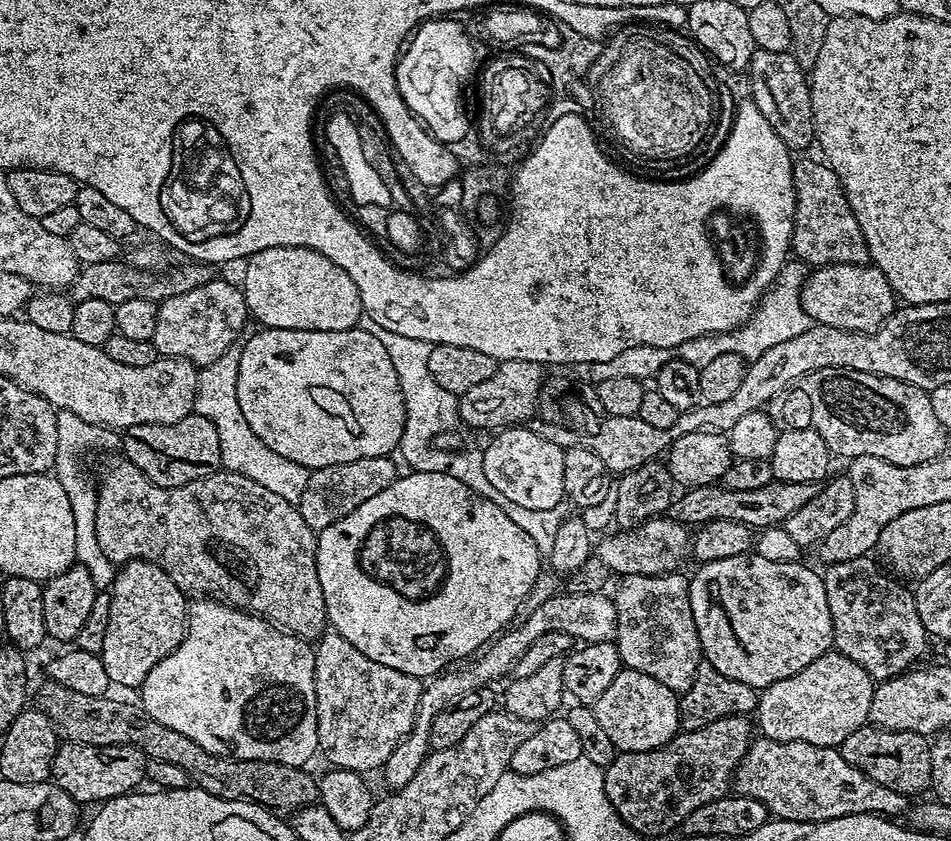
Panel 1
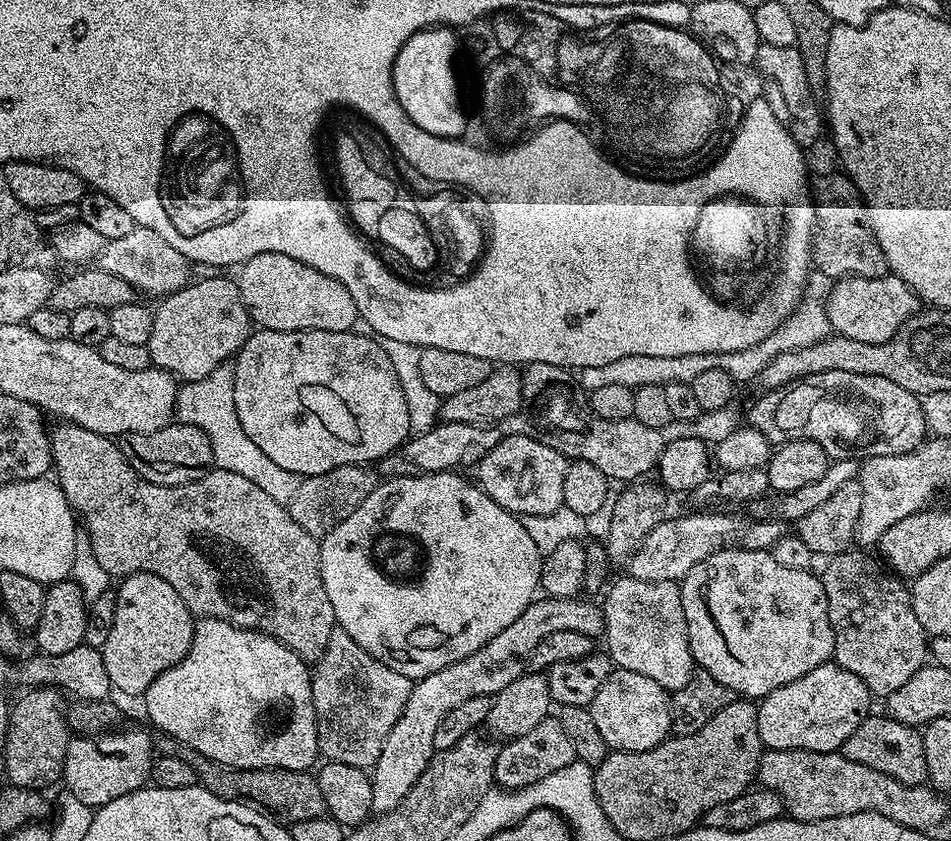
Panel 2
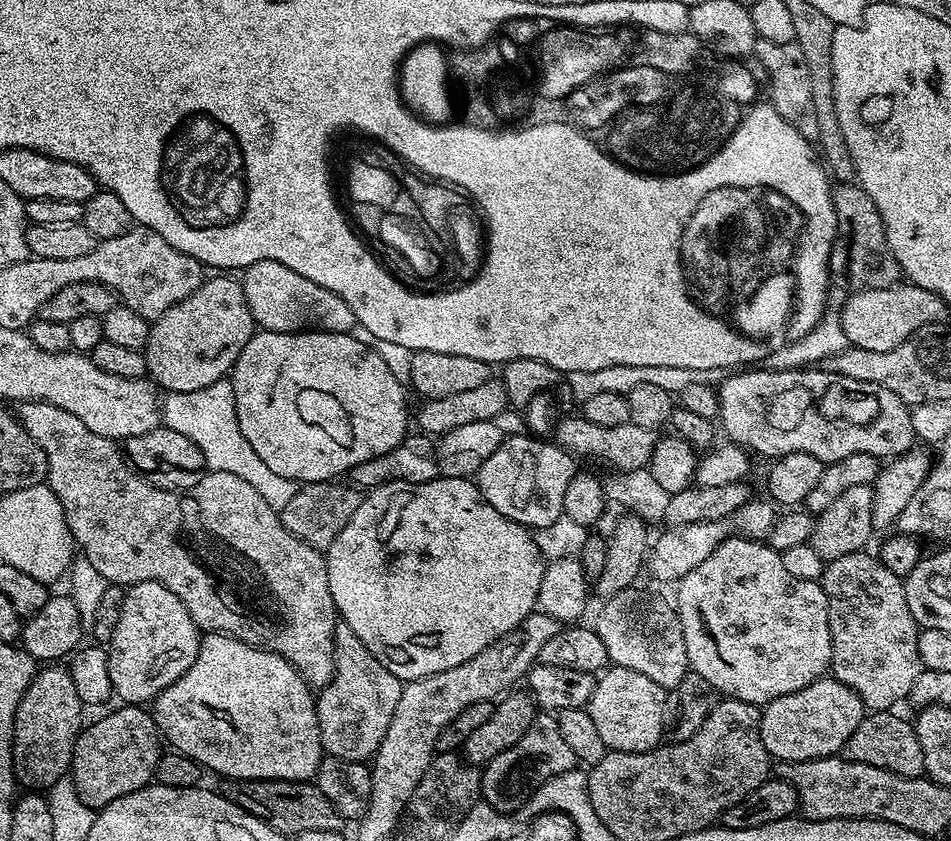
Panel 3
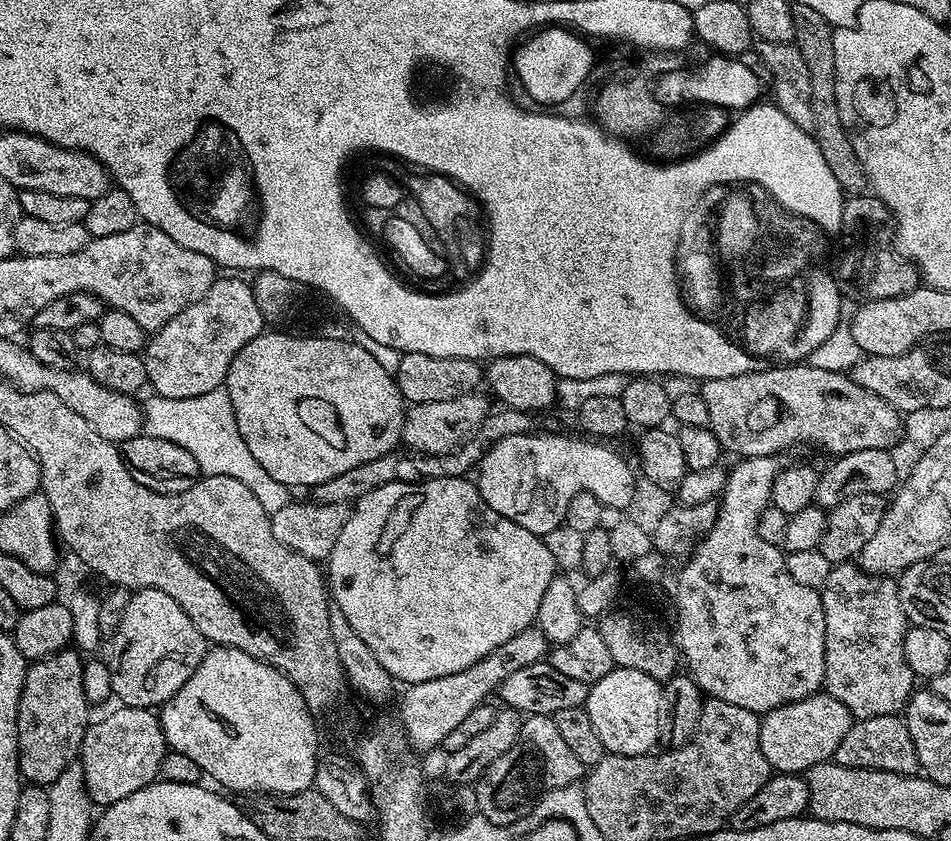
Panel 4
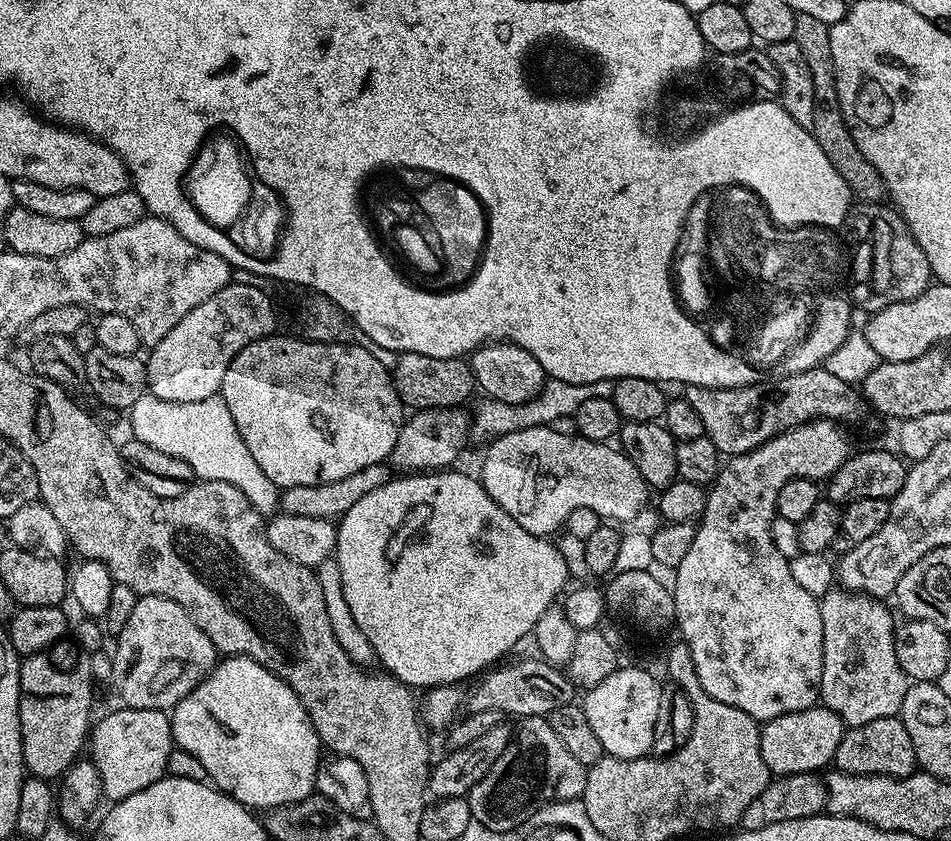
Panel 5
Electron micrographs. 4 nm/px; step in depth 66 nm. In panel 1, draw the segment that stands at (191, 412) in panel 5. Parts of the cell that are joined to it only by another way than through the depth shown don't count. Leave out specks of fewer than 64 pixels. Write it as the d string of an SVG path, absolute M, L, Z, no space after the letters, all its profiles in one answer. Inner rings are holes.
M244 340L233 342L222 354L222 358L214 358L214 362L203 365L196 377L195 415L210 418L214 422L214 430L218 430L218 446L220 462L227 471L242 474L258 486L266 486L278 494L278 498L286 498L286 502L299 505L302 490L306 490L309 469L298 466L298 462L290 462L290 458L282 458L282 454L274 454L254 430L250 430L250 422L242 418L242 406L238 404L238 362L242 358Z

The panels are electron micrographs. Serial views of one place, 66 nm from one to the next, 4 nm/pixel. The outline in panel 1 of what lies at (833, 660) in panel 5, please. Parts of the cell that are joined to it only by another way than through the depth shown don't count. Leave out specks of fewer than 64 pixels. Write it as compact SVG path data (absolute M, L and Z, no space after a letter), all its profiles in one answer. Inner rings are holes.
M859 556L827 565L822 572L826 598L830 602L835 651L846 654L846 658L854 658L854 662L858 662L858 666L862 666L862 670L866 670L876 682L893 680L909 671L930 643L922 618L918 618L913 589L903 588L899 579L881 568L872 558Z

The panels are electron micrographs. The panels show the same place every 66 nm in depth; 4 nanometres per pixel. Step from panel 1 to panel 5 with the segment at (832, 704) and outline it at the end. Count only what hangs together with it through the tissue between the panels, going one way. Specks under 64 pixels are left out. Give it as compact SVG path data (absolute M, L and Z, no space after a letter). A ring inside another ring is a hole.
M813 706L794 714L784 714L782 718L763 721L760 730L762 762L766 762L773 777L803 772L819 773L820 768L827 769L835 761L845 731L846 726L840 719L823 706Z

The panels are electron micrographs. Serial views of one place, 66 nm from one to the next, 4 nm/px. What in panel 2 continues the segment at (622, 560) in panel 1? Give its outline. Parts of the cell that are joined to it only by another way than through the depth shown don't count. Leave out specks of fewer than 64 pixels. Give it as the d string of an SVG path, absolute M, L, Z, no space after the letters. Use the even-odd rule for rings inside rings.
M704 512L686 516L669 516L646 536L635 555L626 564L627 573L639 581L681 581L700 561L719 551L734 528L728 514Z

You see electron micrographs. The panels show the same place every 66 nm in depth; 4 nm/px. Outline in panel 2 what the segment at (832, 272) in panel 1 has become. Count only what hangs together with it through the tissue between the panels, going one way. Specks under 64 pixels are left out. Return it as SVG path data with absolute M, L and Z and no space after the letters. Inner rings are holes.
M891 274L878 278L845 276L833 284L836 285L829 290L826 299L828 327L837 336L854 338L854 342L881 344L894 338L901 326L922 308L922 301L913 294L910 286Z

